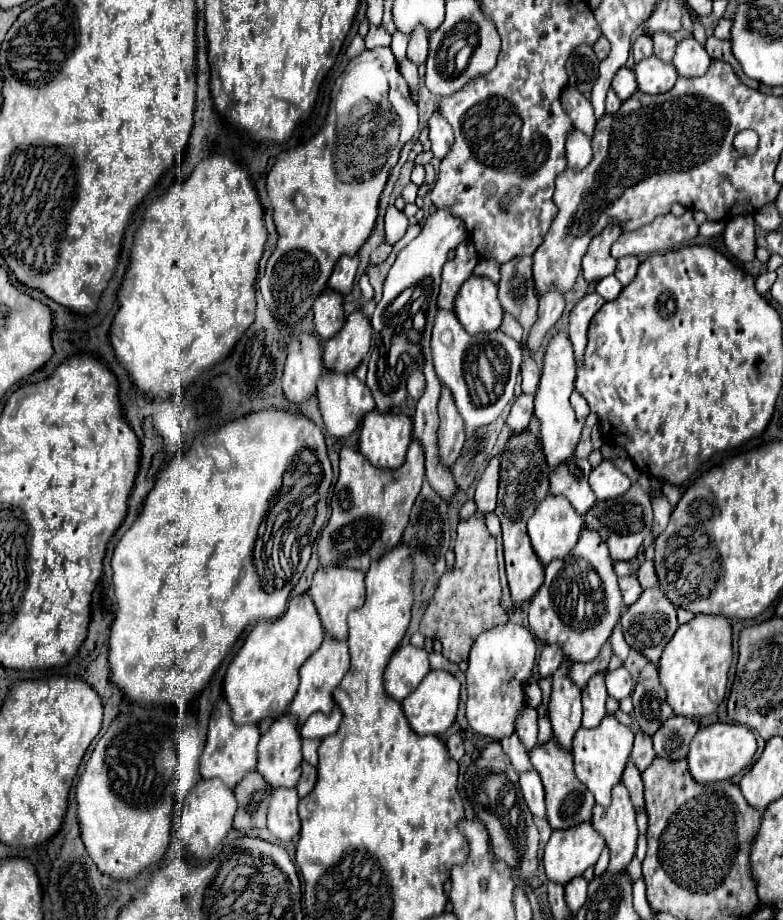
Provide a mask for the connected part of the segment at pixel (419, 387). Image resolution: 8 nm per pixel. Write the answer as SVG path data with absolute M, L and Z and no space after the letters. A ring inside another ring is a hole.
M413 372L407 380L407 390L409 390L409 396L413 400L419 400L423 390L425 390L425 378L423 378L423 372Z

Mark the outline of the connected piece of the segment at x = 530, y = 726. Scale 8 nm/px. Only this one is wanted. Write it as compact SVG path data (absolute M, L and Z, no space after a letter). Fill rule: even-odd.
M525 704L525 708L521 710L521 716L517 716L517 734L523 740L525 748L531 750L537 742L537 710L531 708L529 704Z

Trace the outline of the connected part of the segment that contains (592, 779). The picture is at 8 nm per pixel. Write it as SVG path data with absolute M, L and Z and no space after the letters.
M605 716L597 728L581 728L575 736L573 744L573 758L575 758L575 772L577 778L593 792L595 802L601 806L611 804L611 788L621 782L625 764L629 760L633 748L635 732L621 724L615 716Z

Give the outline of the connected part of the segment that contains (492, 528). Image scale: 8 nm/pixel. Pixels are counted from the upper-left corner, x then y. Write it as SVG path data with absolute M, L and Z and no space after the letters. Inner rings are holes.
M485 512L483 518L485 518L485 524L487 524L489 532L491 532L495 538L499 538L499 536L501 536L501 522L499 522L497 514L495 514L495 512Z

